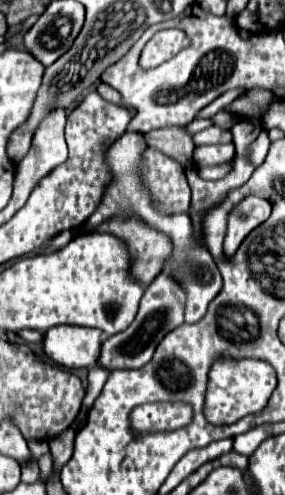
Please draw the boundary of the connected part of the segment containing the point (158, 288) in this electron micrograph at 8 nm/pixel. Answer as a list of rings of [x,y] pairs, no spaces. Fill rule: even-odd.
[[[160,273],[146,287],[146,293],[140,301],[138,315],[132,321],[132,325],[126,331],[108,337],[102,343],[98,365],[106,367],[110,371],[112,369],[138,369],[138,367],[146,365],[152,359],[158,343],[170,331],[174,331],[176,327],[180,327],[184,323],[184,305],[186,305],[186,291],[180,287],[180,283],[174,277],[170,277],[168,273]]]

